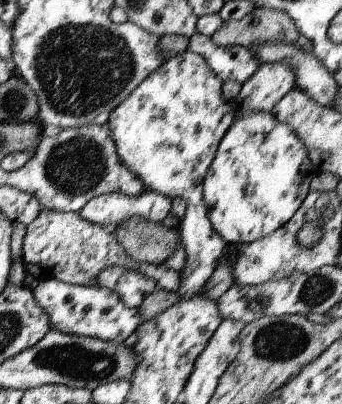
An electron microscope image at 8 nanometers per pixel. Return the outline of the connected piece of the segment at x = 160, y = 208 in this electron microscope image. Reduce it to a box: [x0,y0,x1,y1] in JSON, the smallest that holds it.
[77,190,172,231]

